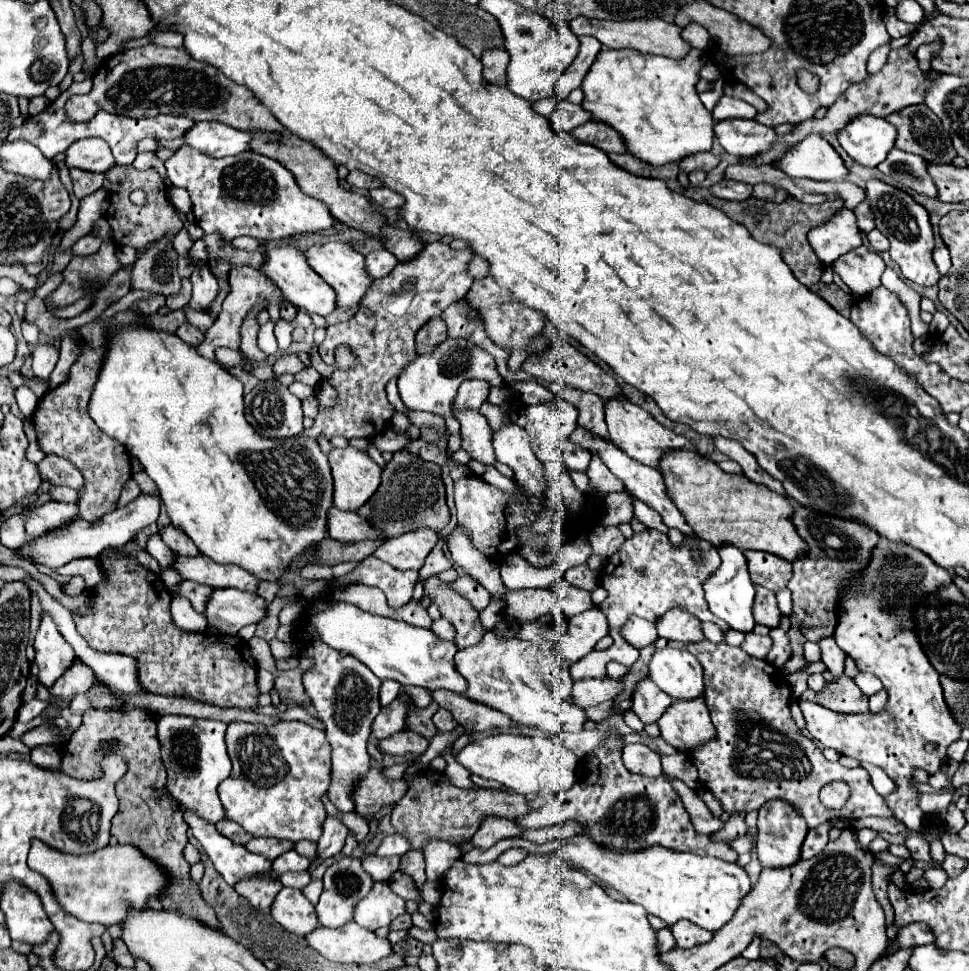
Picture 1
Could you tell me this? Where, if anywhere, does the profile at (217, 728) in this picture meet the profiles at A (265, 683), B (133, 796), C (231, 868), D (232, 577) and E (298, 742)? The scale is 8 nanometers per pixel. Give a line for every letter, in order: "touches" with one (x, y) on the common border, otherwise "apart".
A: apart
B: touches (165, 767)
C: touches (199, 816)
D: apart
E: touches (228, 777)

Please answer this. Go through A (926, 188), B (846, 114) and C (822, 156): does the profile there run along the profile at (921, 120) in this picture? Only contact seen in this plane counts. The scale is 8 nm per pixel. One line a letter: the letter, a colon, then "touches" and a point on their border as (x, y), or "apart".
A: touches (912, 153)
B: touches (903, 108)
C: apart

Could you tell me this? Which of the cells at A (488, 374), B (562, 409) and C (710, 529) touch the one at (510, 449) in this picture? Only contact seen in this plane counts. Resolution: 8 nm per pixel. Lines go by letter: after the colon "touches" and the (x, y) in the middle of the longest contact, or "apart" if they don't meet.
A: apart
B: touches (532, 446)
C: apart

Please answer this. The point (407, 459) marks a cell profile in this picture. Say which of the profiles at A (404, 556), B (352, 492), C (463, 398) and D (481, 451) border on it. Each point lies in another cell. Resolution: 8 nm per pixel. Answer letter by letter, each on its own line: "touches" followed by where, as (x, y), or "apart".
A: touches (413, 531)
B: touches (375, 490)
C: apart
D: apart

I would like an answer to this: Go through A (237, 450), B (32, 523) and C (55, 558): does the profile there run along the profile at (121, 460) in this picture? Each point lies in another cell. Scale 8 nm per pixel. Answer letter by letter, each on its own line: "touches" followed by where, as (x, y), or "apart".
A: touches (91, 394)
B: touches (77, 509)
C: touches (98, 519)

